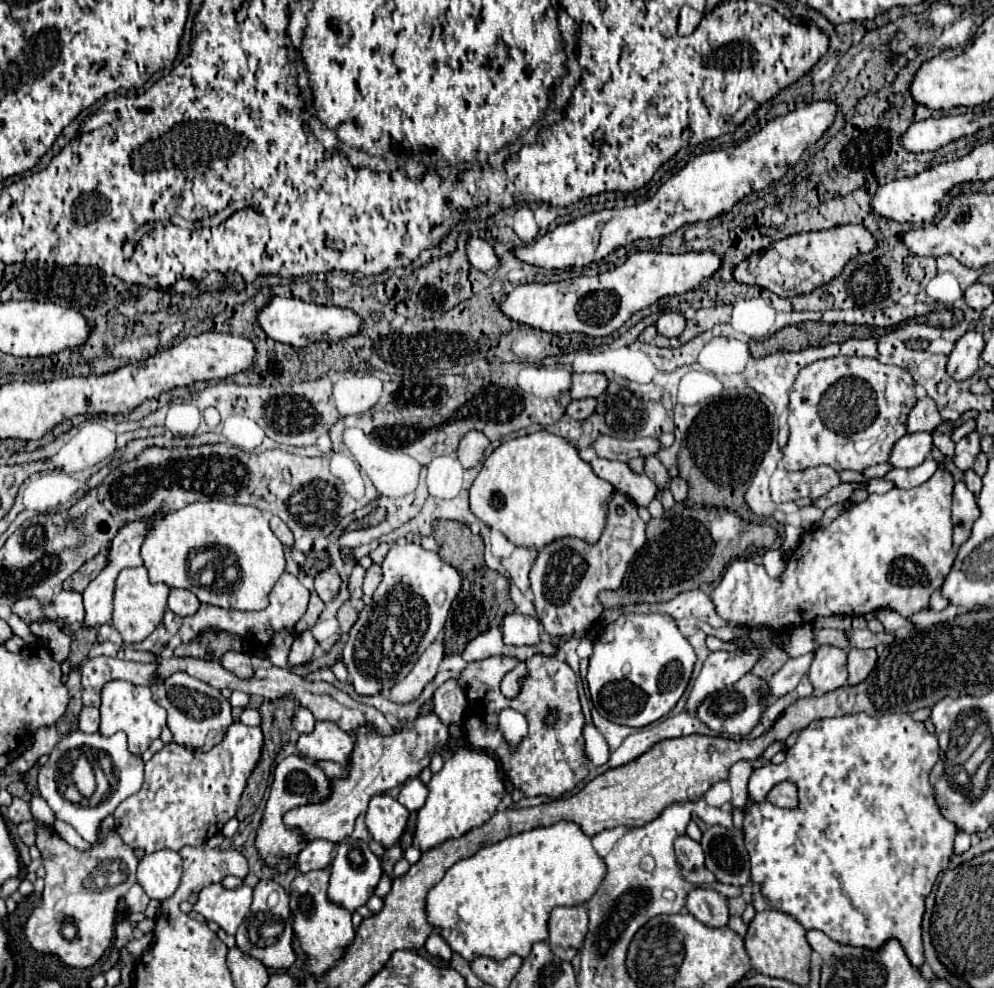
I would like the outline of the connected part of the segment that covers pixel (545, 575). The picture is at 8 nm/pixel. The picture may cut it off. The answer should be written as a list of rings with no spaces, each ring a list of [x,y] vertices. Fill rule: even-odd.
[[[616,492],[610,502],[606,530],[596,544],[586,544],[578,538],[562,538],[544,546],[530,572],[534,606],[544,632],[552,638],[584,636],[590,624],[596,622],[604,610],[598,600],[598,592],[620,588],[630,560],[644,544],[646,522],[640,520],[632,500]],[[618,508],[624,510],[618,512]]]

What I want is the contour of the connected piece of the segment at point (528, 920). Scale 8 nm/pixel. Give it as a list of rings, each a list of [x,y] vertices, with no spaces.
[[[562,820],[562,822],[556,822],[556,824],[546,826],[546,828],[534,828],[534,830],[516,834],[516,836],[508,836],[508,838],[496,842],[496,844],[490,844],[490,846],[480,848],[472,858],[466,858],[466,860],[456,862],[456,864],[446,872],[446,876],[444,876],[444,878],[430,890],[430,894],[428,894],[428,906],[426,906],[426,910],[428,910],[428,920],[430,920],[432,926],[436,926],[436,930],[438,930],[438,932],[442,934],[442,938],[450,944],[450,948],[452,948],[454,952],[458,952],[460,956],[464,956],[466,960],[470,960],[470,962],[472,962],[476,956],[490,956],[490,958],[496,958],[496,960],[504,960],[504,958],[516,954],[516,956],[520,956],[520,958],[526,958],[528,952],[532,950],[532,944],[542,942],[542,940],[548,938],[548,916],[550,916],[552,908],[556,908],[556,906],[578,906],[578,904],[588,902],[588,900],[594,896],[596,888],[602,884],[604,872],[606,872],[604,860],[602,860],[602,858],[596,854],[596,850],[592,848],[592,838],[586,836],[586,834],[580,830],[580,826],[578,826],[576,822]]]

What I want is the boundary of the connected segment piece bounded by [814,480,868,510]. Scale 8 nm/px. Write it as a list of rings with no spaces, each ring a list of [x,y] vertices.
[[[864,480],[864,482],[842,482],[842,484],[838,484],[836,488],[832,488],[828,494],[824,494],[822,498],[818,498],[818,500],[814,500],[814,504],[818,506],[818,508],[822,508],[822,510],[826,510],[828,506],[832,506],[832,504],[838,504],[838,502],[846,502],[856,490],[864,490],[868,486],[868,480]]]

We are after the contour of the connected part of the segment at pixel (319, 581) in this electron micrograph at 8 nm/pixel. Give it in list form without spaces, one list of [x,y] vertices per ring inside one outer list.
[[[334,566],[322,570],[318,576],[316,576],[316,592],[320,596],[322,602],[330,602],[334,596],[338,596],[340,592],[340,584],[342,584],[342,578],[338,574],[338,570]]]

